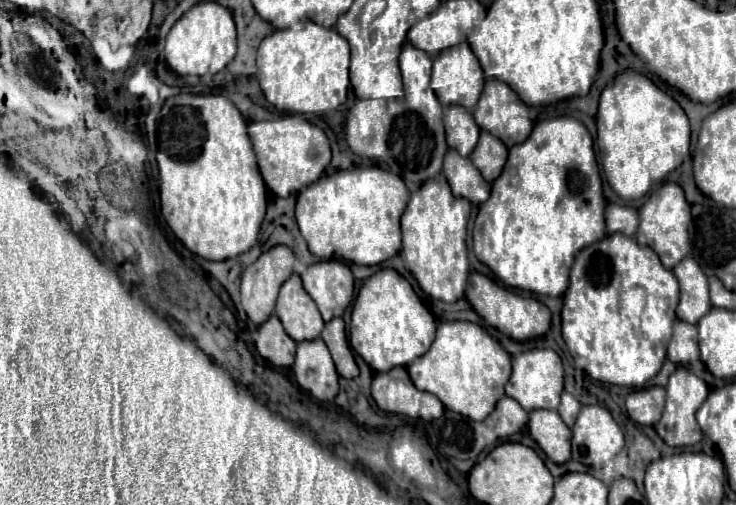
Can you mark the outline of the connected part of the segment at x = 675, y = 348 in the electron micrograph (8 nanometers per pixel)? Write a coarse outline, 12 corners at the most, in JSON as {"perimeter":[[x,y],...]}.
{"perimeter":[[674,322],[668,360],[676,364],[700,358],[696,326]]}

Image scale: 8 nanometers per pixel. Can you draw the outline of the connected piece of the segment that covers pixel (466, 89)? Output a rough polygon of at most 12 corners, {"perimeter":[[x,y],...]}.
{"perimeter":[[468,42],[434,58],[442,106],[474,110],[484,72]]}

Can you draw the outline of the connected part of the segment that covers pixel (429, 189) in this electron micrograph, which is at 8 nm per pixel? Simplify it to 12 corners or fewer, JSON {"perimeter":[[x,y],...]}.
{"perimeter":[[428,178],[400,218],[420,288],[456,302],[468,278],[470,202]]}

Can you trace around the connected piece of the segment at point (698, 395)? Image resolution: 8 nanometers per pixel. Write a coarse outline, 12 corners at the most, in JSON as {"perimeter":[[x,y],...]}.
{"perimeter":[[678,366],[656,424],[668,446],[692,446],[702,430],[696,410],[708,386]]}

